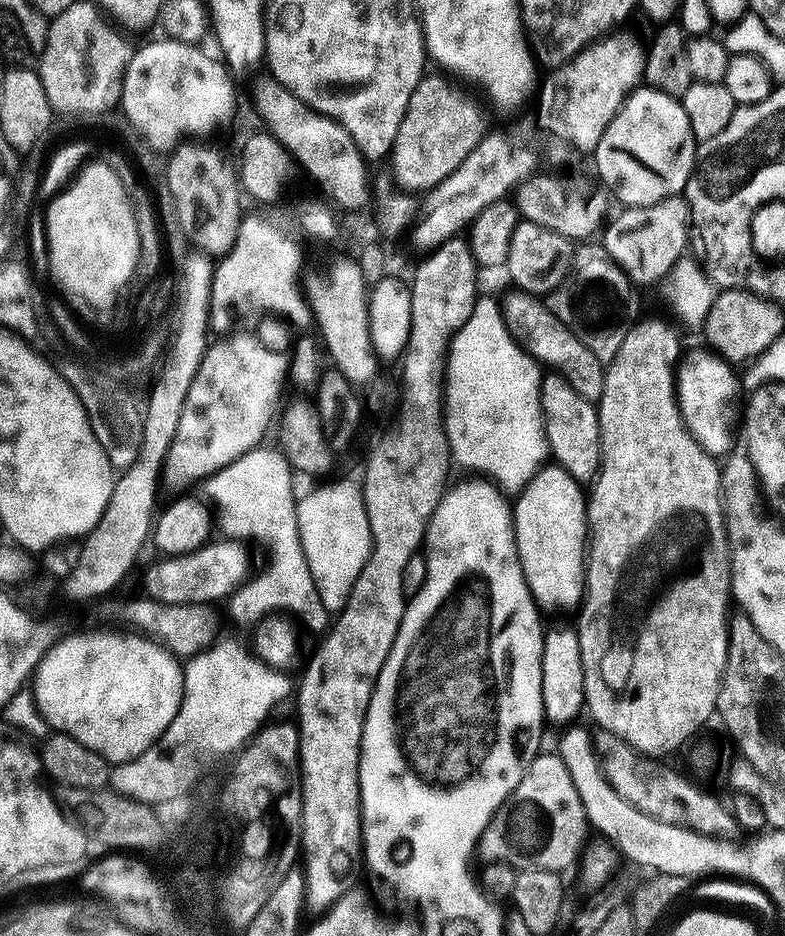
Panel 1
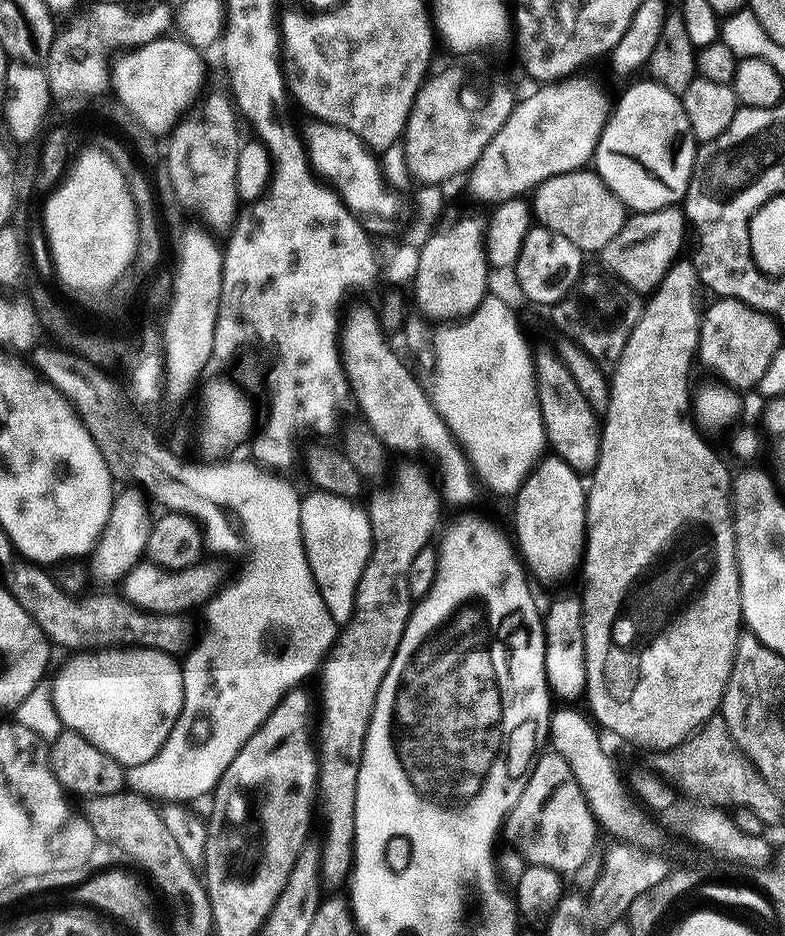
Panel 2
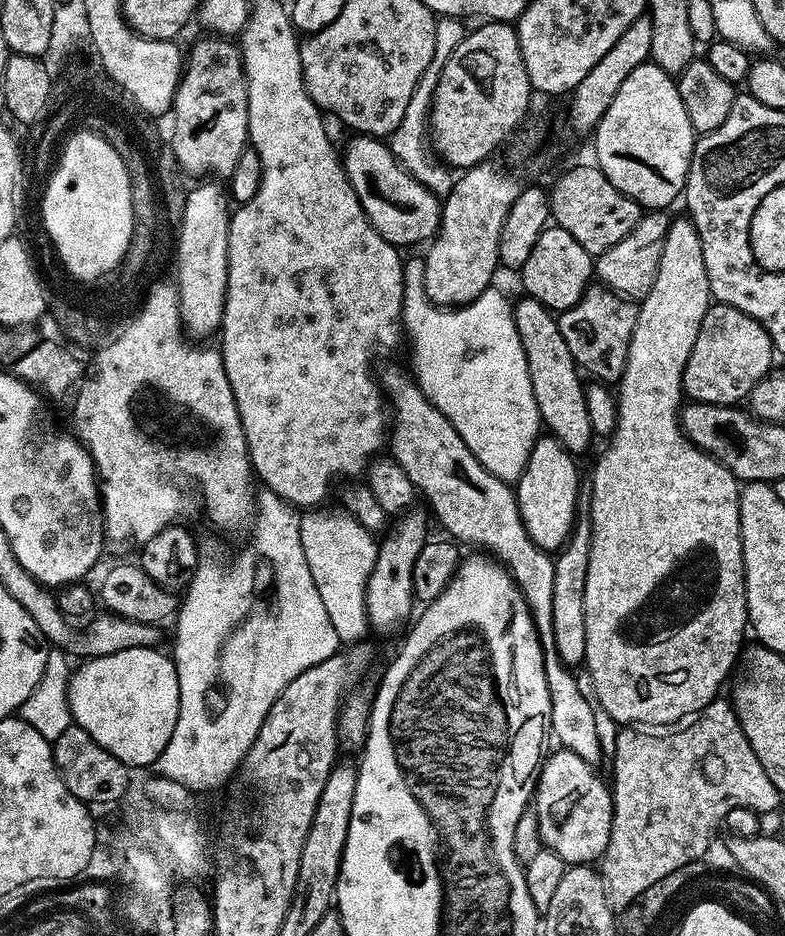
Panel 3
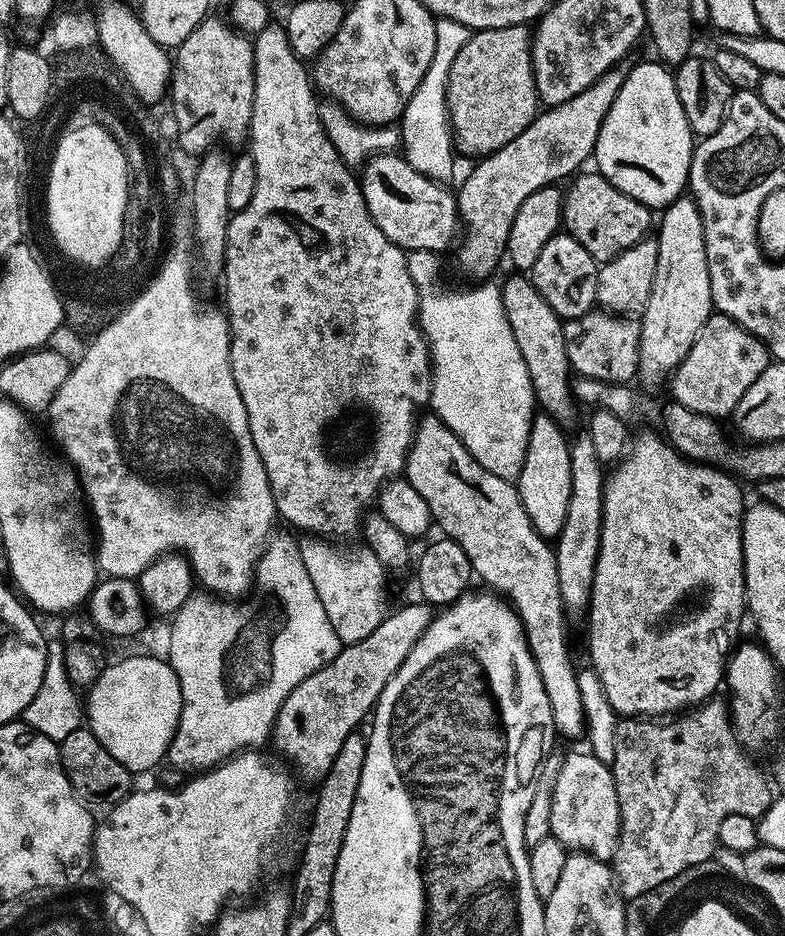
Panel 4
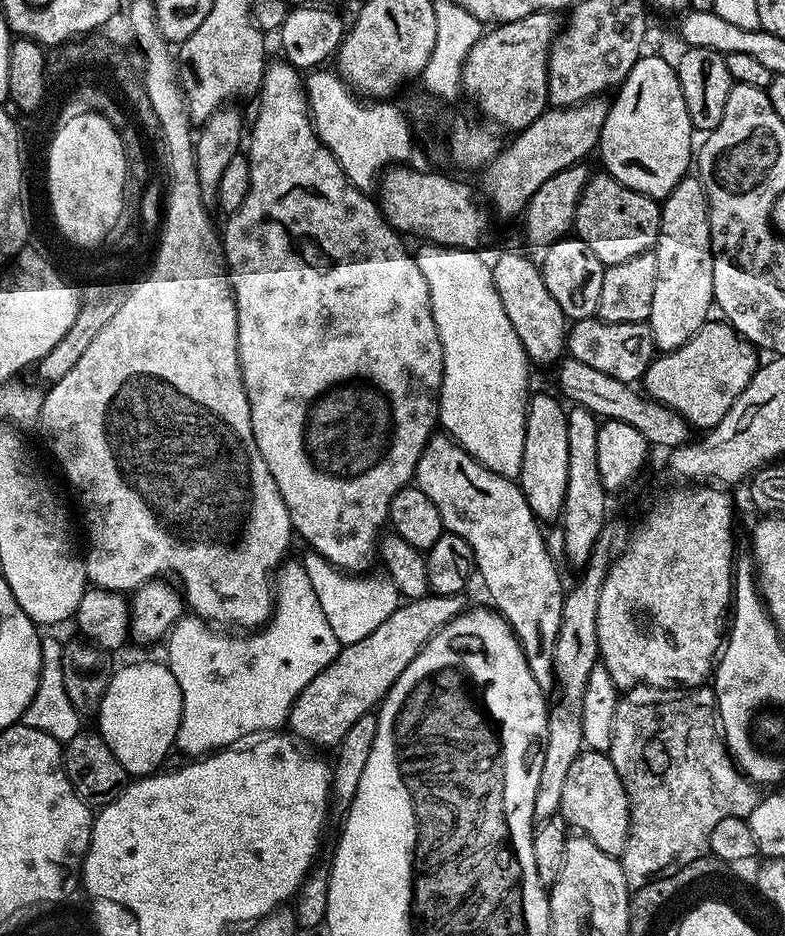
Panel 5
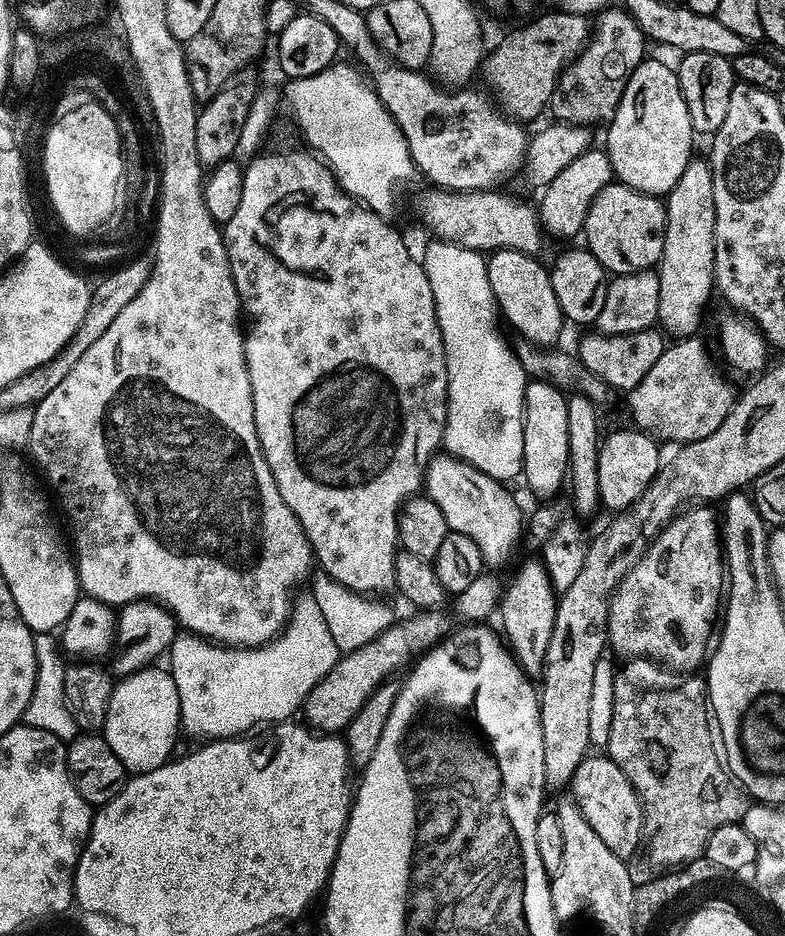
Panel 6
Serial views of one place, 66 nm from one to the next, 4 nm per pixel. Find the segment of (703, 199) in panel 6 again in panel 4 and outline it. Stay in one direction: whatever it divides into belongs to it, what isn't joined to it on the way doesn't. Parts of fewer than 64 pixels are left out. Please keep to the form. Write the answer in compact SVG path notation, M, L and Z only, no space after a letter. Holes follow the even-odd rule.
M685 194L667 208L663 209L662 216L664 221L659 221L658 232L658 266L654 274L654 286L648 295L648 304L645 306L642 315L639 317L640 322L640 364L638 367L639 383L644 384L660 384L671 377L672 371L679 366L682 358L686 358L686 354L690 354L690 346L694 346L694 338L698 338L698 330L702 330L702 326L708 320L709 316L713 315L714 309L712 306L712 291L710 290L710 270L706 262L706 242L704 241L704 218L701 216L696 201L692 199L691 195Z

